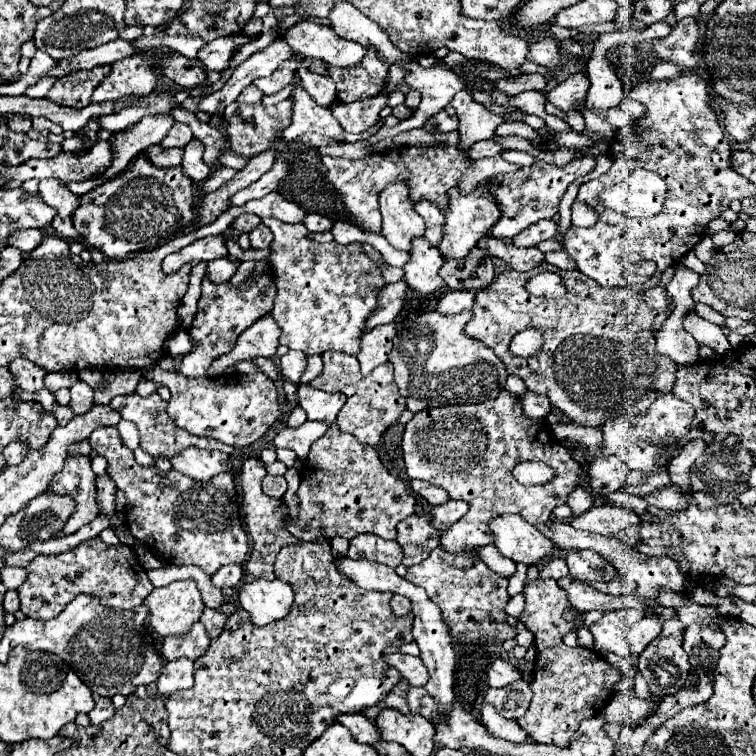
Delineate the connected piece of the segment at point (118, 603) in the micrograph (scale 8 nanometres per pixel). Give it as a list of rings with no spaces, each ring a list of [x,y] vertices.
[[[100,538],[86,540],[58,556],[36,556],[26,566],[26,572],[26,582],[18,588],[20,610],[34,620],[50,620],[58,616],[78,594],[100,596],[104,606],[132,608],[142,604],[154,590],[132,548],[124,544],[104,544]]]

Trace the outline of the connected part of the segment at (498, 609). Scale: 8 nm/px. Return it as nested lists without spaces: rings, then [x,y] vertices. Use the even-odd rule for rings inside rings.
[[[442,546],[434,548],[418,566],[408,568],[406,576],[416,586],[422,586],[428,598],[440,606],[442,620],[448,626],[452,644],[472,646],[484,644],[488,640],[508,640],[516,636],[516,628],[506,622],[506,602],[510,600],[506,592],[506,578],[488,570],[488,566],[478,558],[478,554],[468,548],[464,552],[446,552]]]

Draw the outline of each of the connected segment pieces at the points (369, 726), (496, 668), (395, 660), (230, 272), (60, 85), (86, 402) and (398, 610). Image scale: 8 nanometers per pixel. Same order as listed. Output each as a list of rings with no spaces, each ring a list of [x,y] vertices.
[[[340,714],[336,720],[340,724],[344,724],[352,732],[352,736],[360,742],[374,744],[376,740],[380,740],[380,734],[376,732],[376,726],[362,714]]]
[[[496,658],[488,670],[488,686],[492,688],[506,688],[520,678],[522,678],[520,672],[514,670],[514,666],[504,662],[502,658]]]
[[[384,654],[382,658],[386,664],[396,668],[400,676],[410,686],[424,686],[428,682],[428,672],[424,668],[424,662],[418,656],[406,656],[406,654]]]
[[[222,258],[222,260],[210,262],[206,274],[212,276],[212,282],[214,282],[214,284],[220,284],[220,282],[228,282],[228,280],[234,276],[236,268],[238,268],[238,262],[236,262],[236,260],[232,262],[230,258]]]
[[[110,66],[92,68],[88,72],[74,72],[72,76],[66,76],[64,80],[56,80],[46,98],[60,106],[84,108],[90,104],[90,96],[94,88],[108,74],[110,74]]]
[[[78,380],[70,388],[70,394],[72,394],[72,398],[70,398],[68,406],[72,408],[74,414],[84,414],[84,412],[88,412],[88,408],[92,408],[92,404],[94,404],[94,392],[92,392],[92,388],[86,382]]]
[[[392,596],[390,608],[396,616],[406,616],[406,614],[410,614],[410,600],[404,596]]]

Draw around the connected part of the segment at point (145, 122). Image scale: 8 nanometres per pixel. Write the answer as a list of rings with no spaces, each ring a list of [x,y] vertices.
[[[168,114],[144,116],[140,122],[136,122],[134,130],[114,134],[112,144],[116,144],[116,160],[112,160],[112,168],[108,168],[108,176],[100,176],[100,178],[112,178],[124,172],[130,160],[136,158],[140,152],[144,152],[144,148],[152,144],[160,144],[160,140],[166,136],[172,124],[174,120]]]

